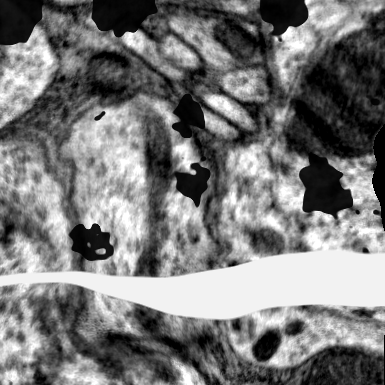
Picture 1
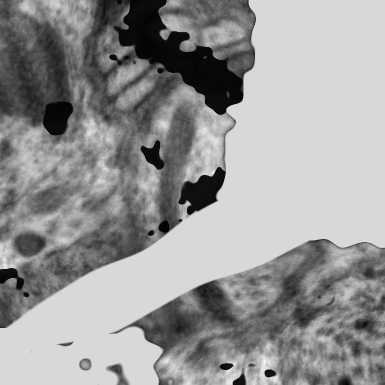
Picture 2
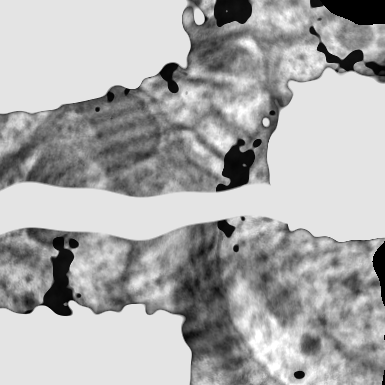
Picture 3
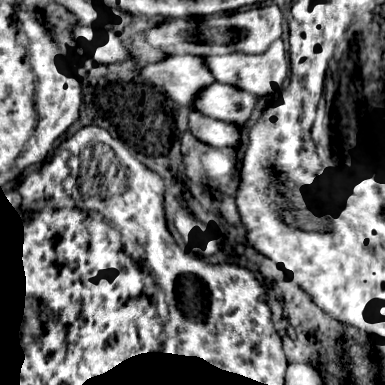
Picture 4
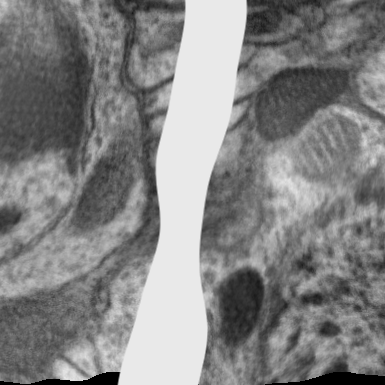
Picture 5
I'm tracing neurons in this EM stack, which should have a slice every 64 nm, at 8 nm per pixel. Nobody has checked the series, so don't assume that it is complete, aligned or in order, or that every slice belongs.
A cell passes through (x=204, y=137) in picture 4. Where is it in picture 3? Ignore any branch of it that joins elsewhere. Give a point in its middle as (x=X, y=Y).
(x=199, y=155)

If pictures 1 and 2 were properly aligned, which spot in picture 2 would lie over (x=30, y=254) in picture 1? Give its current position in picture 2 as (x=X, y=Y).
(x=356, y=287)

